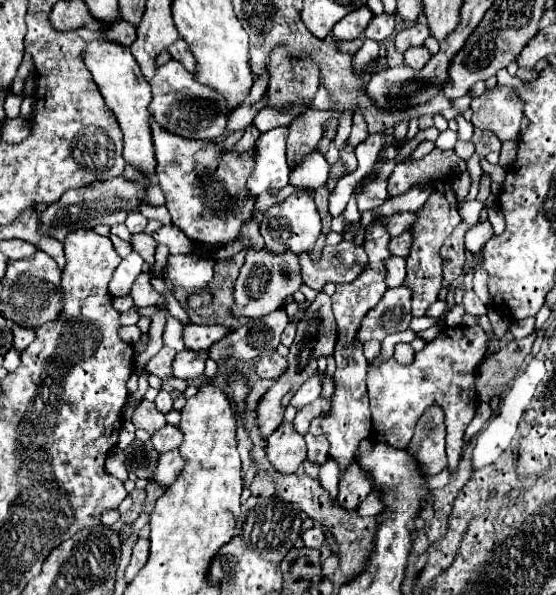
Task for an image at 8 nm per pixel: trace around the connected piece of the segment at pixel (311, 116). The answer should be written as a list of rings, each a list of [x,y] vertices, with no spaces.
[[[306,111],[290,125],[290,135],[286,143],[286,157],[290,169],[294,169],[304,155],[312,153],[322,137],[322,125],[330,118],[331,112]]]

